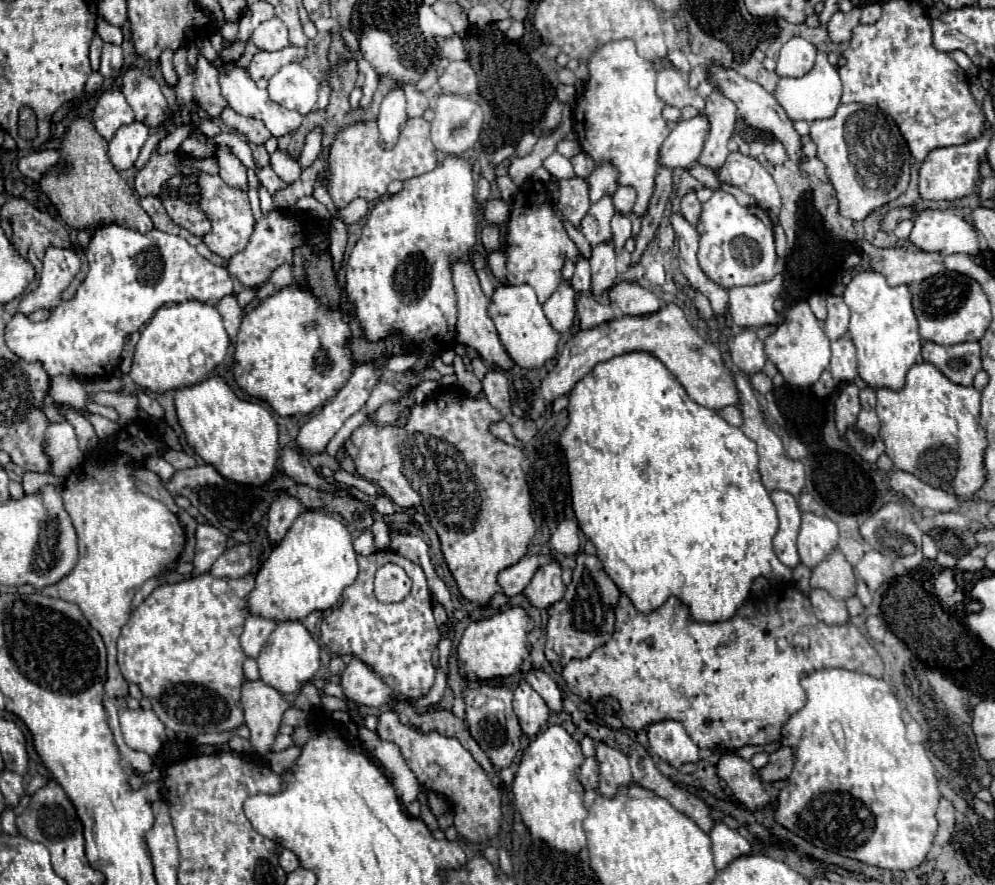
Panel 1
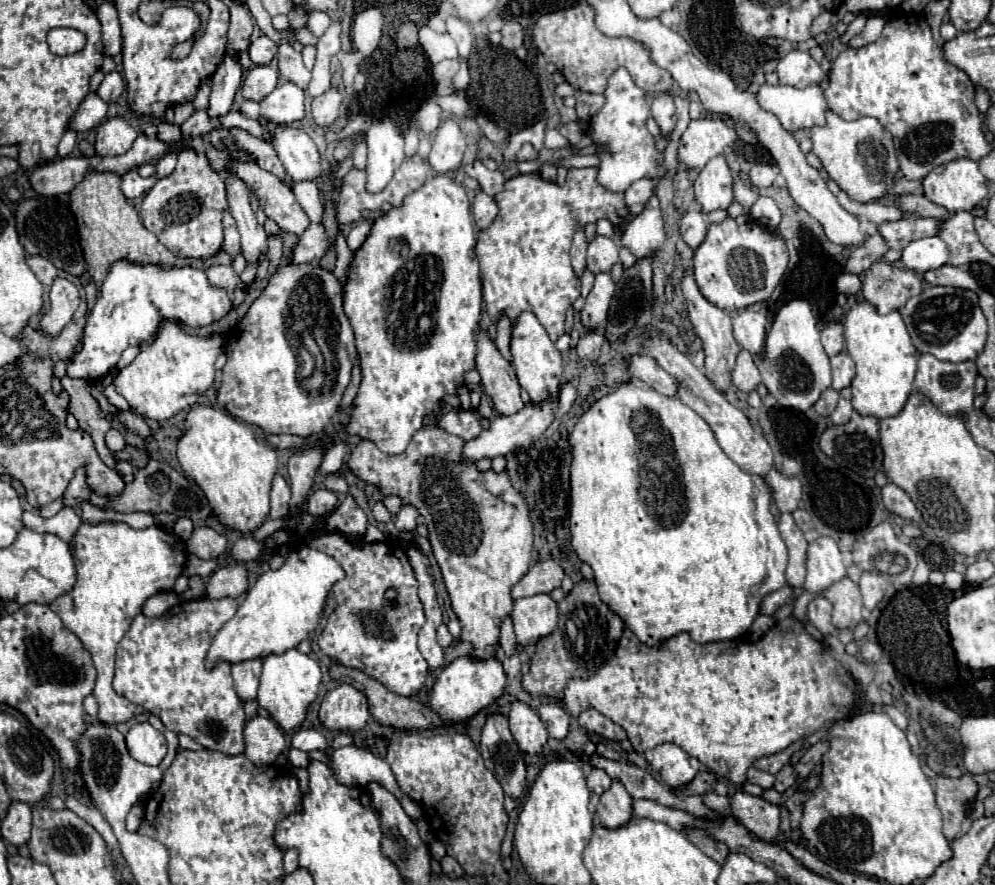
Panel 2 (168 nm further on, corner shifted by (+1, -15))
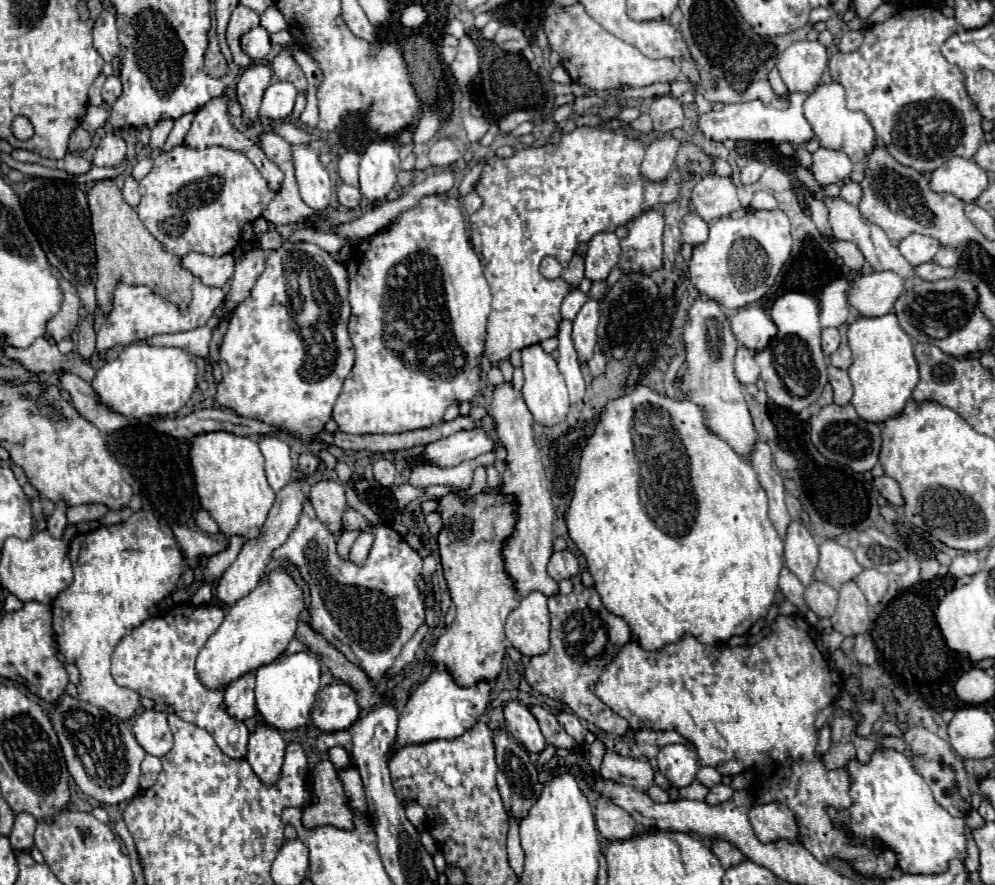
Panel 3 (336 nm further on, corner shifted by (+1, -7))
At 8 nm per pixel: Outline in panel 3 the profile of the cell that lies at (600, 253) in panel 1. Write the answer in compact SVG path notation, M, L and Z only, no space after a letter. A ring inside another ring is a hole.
M587 300L573 320L573 344L579 356L579 364L587 364L593 356L597 344L597 324L599 324L599 302Z

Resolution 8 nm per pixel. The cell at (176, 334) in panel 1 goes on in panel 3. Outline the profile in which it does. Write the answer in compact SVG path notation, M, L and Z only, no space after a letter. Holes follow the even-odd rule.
M129 344L115 360L105 362L105 366L95 372L91 388L101 404L125 418L139 420L143 416L169 416L183 408L193 394L195 374L195 358L187 350Z

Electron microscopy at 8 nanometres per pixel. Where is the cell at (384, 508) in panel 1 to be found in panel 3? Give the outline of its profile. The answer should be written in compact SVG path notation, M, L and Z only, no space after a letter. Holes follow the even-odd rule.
M387 458L377 460L373 464L373 474L375 474L375 480L383 488L389 488L393 484L393 478L395 478L395 462L393 460L387 460Z

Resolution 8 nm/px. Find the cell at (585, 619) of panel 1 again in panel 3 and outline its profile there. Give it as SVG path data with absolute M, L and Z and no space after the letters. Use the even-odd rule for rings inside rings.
M575 584L569 596L555 594L549 598L549 614L551 614L551 648L543 656L535 656L529 660L525 678L529 686L543 696L549 696L555 702L569 706L579 718L595 724L597 728L623 736L629 728L627 720L617 716L605 702L601 702L591 686L597 684L601 672L607 664L617 656L617 652L631 642L631 630L627 622L615 614L611 614L603 604L595 588L585 588L583 584Z

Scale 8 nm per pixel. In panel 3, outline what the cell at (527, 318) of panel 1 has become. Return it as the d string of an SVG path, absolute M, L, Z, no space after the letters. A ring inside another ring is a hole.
M533 344L523 350L523 372L525 372L525 384L523 384L523 400L533 414L533 422L541 426L555 426L565 420L569 410L569 396L565 380L557 368L557 362L551 354L543 352L539 344Z

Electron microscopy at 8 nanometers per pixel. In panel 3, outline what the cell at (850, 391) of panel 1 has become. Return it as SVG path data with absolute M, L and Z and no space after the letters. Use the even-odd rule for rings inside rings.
M829 364L827 374L829 374L829 384L833 386L833 392L835 392L835 402L841 404L841 406L849 404L851 396L853 396L853 386L851 386L847 372Z

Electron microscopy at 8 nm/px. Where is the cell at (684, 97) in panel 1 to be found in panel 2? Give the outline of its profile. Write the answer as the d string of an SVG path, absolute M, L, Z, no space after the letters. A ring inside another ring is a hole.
M663 92L663 94L655 96L655 98L653 98L653 104L651 104L651 114L653 114L653 118L657 120L663 136L669 134L669 132L675 128L675 122L677 122L673 96L671 96L669 92Z

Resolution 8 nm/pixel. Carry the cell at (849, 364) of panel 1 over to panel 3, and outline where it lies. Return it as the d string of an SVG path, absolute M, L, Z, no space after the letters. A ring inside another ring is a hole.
M843 342L837 352L833 352L833 356L829 358L829 362L835 366L835 368L841 368L841 370L847 370L851 366L851 350L847 346L847 342Z

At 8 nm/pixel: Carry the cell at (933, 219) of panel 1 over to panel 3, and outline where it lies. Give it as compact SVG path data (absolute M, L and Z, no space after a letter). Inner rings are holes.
M909 234L907 238L901 240L899 244L899 252L909 260L909 264L919 266L923 262L933 260L935 252L939 250L937 240L929 238L929 236L921 236L921 234Z

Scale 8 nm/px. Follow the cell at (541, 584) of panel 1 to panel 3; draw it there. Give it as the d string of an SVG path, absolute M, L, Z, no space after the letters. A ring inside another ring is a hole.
M531 592L509 614L505 624L509 644L523 656L539 656L549 650L549 610L541 592Z

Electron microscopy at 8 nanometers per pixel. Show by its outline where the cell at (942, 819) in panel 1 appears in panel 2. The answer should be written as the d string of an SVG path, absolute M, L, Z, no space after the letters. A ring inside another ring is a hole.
M965 774L963 778L937 778L935 780L935 794L937 794L937 806L943 814L943 834L947 840L955 840L961 830L961 822L969 812L971 802L977 796L979 786L971 778L971 774Z

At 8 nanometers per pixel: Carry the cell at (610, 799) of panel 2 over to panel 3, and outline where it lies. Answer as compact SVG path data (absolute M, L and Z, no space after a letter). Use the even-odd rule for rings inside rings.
M607 798L597 800L595 822L597 822L597 828L599 828L601 836L603 836L603 840L607 840L607 842L611 842L611 840L627 840L637 830L635 820L623 808L617 808Z

